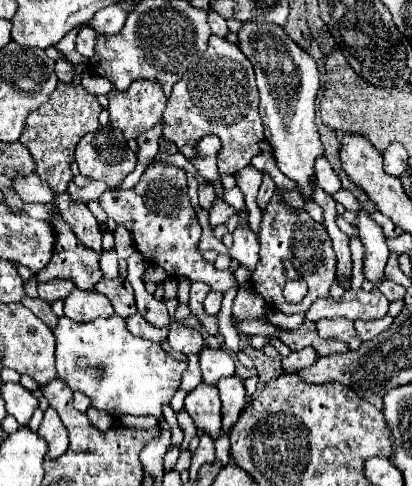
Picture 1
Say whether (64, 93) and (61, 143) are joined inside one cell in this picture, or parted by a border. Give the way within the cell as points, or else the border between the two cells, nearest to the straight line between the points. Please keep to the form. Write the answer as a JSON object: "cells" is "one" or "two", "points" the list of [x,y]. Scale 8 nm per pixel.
{"cells":"one","points":[[76,119]]}

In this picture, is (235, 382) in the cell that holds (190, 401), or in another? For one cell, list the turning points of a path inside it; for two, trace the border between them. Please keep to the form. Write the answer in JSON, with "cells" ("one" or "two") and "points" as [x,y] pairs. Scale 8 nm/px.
{"cells":"two","points":[[216,386],[217,390],[219,391],[219,396],[222,404],[222,432]]}

